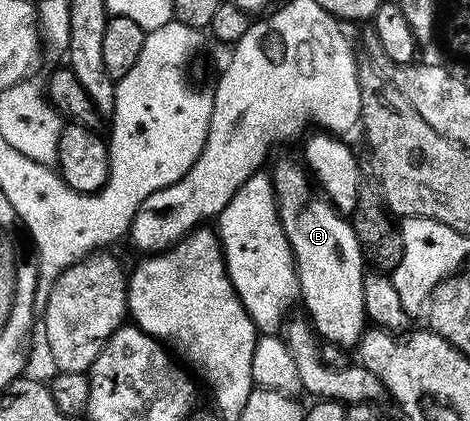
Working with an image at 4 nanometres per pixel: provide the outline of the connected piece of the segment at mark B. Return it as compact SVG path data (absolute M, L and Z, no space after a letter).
M285 157L275 161L272 162L271 180L277 193L277 214L297 264L300 304L305 304L304 312L318 338L342 347L356 346L367 328L363 307L367 262L361 253L359 239L355 239L350 218L342 215L318 192L300 160Z

